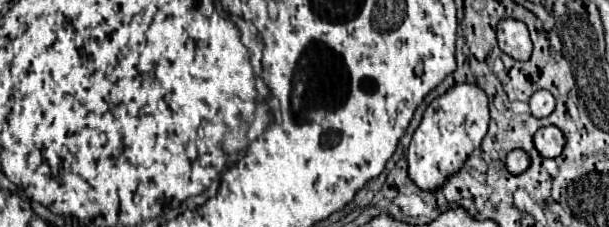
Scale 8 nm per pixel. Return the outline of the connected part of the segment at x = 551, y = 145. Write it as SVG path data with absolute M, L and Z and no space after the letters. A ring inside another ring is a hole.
M541 127L535 135L533 135L533 143L535 149L541 153L541 157L559 157L565 145L565 137L557 127Z

